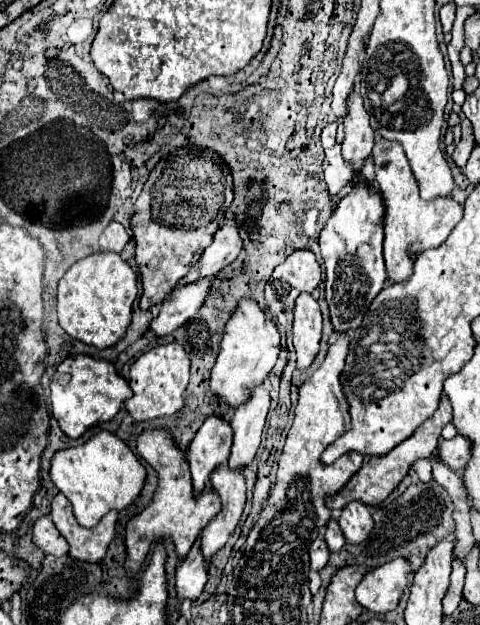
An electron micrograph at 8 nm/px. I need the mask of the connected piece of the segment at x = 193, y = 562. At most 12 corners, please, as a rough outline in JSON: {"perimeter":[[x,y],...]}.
{"perimeter":[[196,541],[176,569],[178,599],[198,599],[208,561]]}

